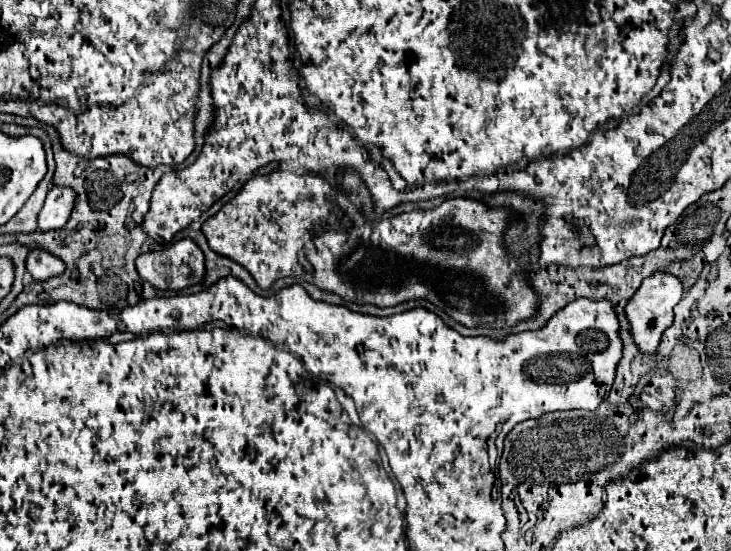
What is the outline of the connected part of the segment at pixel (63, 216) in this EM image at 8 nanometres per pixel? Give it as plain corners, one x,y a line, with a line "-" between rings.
54,186
46,196
44,208
40,210
38,228
42,232
62,228
68,222
68,216
70,216
70,212
74,208
74,200
76,200
76,194
74,194
72,188

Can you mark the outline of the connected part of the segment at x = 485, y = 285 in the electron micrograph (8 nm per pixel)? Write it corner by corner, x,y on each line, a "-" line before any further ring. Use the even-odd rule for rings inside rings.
274,172
248,180
230,202
202,224
202,232
214,252
242,264
264,290
278,278
296,276
348,302
396,306
410,298
428,298
468,328
504,328
504,324
514,326
524,318
532,318
538,308
538,300
534,292
526,288
526,280
520,280
516,272
508,268
510,258
502,246
502,232
510,218
512,212
508,210
490,210
470,198
452,198
434,210
398,214
372,230
356,204
350,202
340,188
332,188
324,182
320,174
298,176

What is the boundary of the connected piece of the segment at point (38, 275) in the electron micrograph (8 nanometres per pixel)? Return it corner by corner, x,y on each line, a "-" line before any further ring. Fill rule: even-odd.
32,250
28,254
28,260
26,260
26,270
34,280
40,282
40,280
52,278
52,276
64,274
66,266
56,256
52,256
52,254
44,252
44,250

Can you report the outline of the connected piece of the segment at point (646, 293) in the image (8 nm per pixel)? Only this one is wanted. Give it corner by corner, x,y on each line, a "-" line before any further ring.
656,272
652,276
648,276
640,288
636,290
636,294
628,300
624,312
626,312
626,320
630,324
630,334
634,338
634,344
636,348
642,352
642,354
654,354
658,344
660,344
660,338
662,338
662,332
672,326
672,318
674,318
674,312
672,308
680,302
682,298
682,284
678,278
674,278
672,274
668,272

